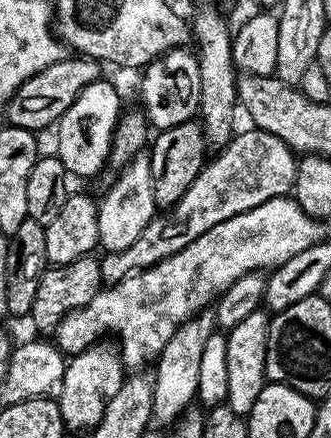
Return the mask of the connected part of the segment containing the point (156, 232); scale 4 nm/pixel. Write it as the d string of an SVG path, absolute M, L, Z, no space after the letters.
M251 129L237 133L225 147L214 154L202 167L201 172L191 181L191 189L179 197L174 207L164 213L154 215L153 220L139 233L132 245L122 251L110 251L101 259L101 277L106 284L112 285L120 279L126 279L134 271L145 268L179 253L207 229L215 229L223 221L239 213L247 213L263 201L285 197L292 192L295 185L298 156L277 135L270 131Z

